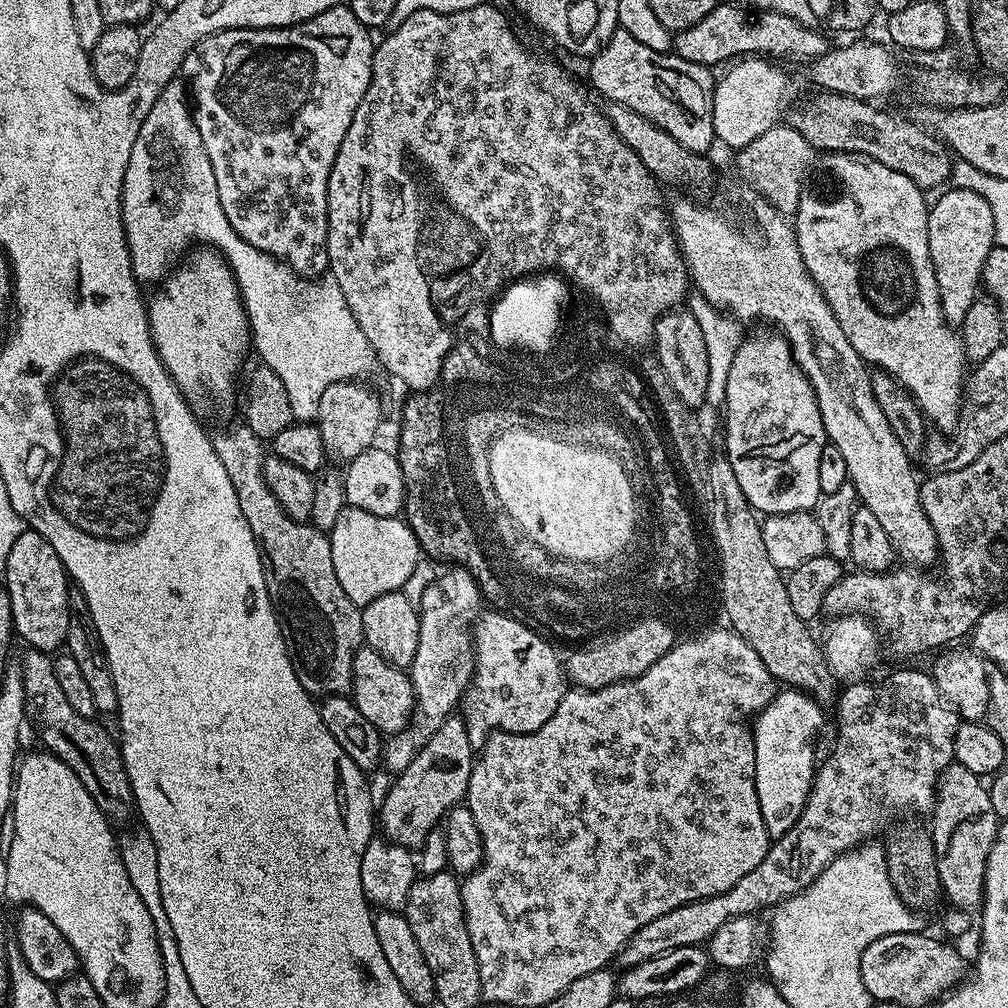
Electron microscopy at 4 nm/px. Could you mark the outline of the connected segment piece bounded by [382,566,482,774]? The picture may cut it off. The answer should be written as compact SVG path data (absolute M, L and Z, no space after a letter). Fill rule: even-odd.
M452 566L448 569L449 572L441 571L425 590L418 607L418 650L410 666L414 697L412 719L407 728L391 733L382 744L382 764L383 767L388 767L392 774L398 774L406 770L406 766L410 766L420 745L434 730L438 730L442 721L448 719L455 709L452 707L461 703L476 670L474 625L481 611L480 604L482 605L480 587L464 567Z

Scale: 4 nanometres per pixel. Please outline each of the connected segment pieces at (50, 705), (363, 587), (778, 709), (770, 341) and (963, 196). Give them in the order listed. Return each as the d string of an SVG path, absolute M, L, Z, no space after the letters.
M25 651L24 661L18 664L22 674L22 690L26 692L24 715L27 723L40 735L45 749L66 762L74 774L86 786L90 798L104 811L109 821L124 820L133 815L132 787L126 774L124 759L120 753L117 737L112 736L99 724L99 719L83 716L70 706L66 694L58 683L58 677L52 669L53 657L46 652Z
M346 506L342 514L338 514L338 522L334 522L330 554L334 558L334 574L338 574L342 590L346 590L346 598L361 606L374 602L374 598L382 598L382 594L401 591L416 564L422 560L418 538L414 538L410 526L400 516L379 516L351 506Z
M780 690L752 724L758 806L772 840L782 838L782 834L802 818L802 810L812 793L812 779L816 777L816 735L824 724L824 712L825 709L808 693Z
M764 332L761 336L752 336L749 335L741 342L740 348L734 357L734 363L731 365L730 376L727 379L726 383L726 396L725 402L722 407L722 413L724 413L724 448L723 451L728 457L730 466L734 466L734 475L738 477L738 486L742 486L742 494L746 494L748 499L748 505L750 505L757 513L763 514L764 516L781 516L782 514L794 514L795 512L812 512L815 509L816 505L820 503L820 497L822 495L820 487L818 486L818 458L822 458L822 450L824 449L826 443L826 437L824 434L824 426L822 424L822 414L818 408L818 398L814 394L814 390L810 386L810 382L806 378L806 374L798 366L798 362L792 356L792 347L788 345L787 340L784 339L783 335L775 334L776 336L771 336L770 333Z
M949 187L944 191L930 204L928 241L934 278L938 278L938 298L942 302L942 314L948 324L959 326L962 318L966 318L966 310L974 306L982 288L980 275L986 264L986 254L990 254L996 243L994 214L986 198L982 198L982 194L974 194L974 190Z

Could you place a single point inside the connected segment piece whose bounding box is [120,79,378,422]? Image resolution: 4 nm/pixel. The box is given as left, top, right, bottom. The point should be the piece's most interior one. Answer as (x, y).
(301, 327)

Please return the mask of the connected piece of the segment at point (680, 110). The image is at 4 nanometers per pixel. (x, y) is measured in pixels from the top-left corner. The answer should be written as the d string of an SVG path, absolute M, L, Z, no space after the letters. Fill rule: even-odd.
M619 30L612 35L610 42L606 42L602 51L591 57L589 64L592 64L588 68L588 76L593 84L591 87L596 87L605 96L605 101L626 106L634 110L634 114L642 114L642 118L666 130L670 138L682 142L682 146L686 146L686 150L691 152L707 153L707 148L714 144L714 96L717 81L712 78L713 69L686 62L675 54L650 50L650 46L642 46L642 42Z

